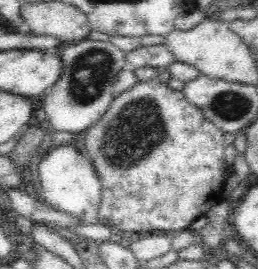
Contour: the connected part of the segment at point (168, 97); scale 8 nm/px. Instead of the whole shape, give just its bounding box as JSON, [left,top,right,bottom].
[84,77,229,234]

